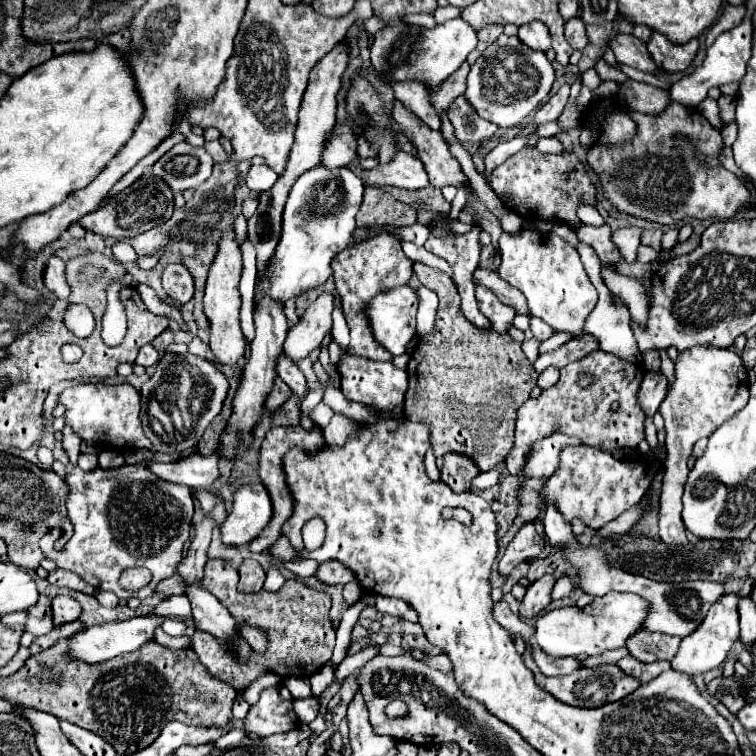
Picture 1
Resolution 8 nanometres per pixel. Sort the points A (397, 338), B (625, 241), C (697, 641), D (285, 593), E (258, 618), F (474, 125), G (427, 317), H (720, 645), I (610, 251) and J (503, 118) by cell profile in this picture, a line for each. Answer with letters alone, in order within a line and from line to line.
A
B
C H
D E
F
G
I
J

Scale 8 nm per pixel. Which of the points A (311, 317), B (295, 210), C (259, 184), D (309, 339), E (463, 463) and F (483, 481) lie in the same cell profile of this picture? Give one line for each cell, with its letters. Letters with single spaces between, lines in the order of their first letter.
A D
B
C
E
F

